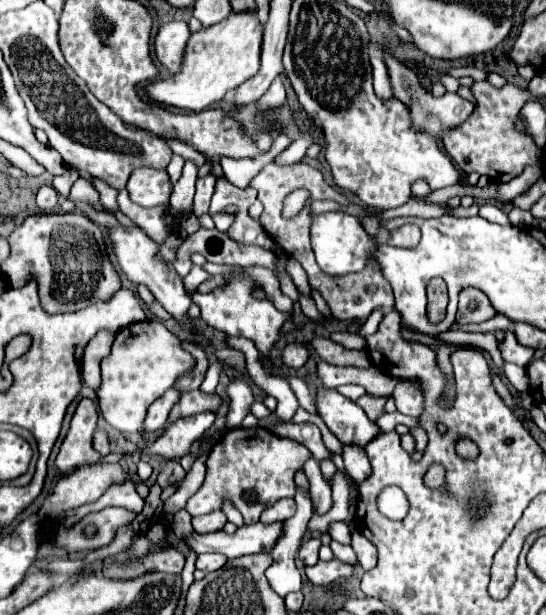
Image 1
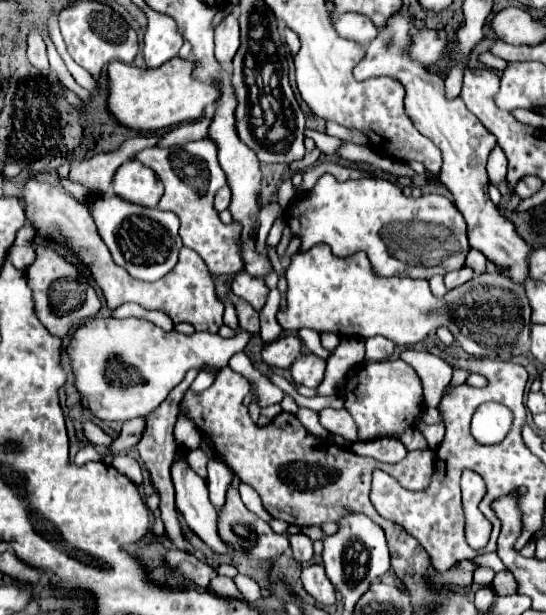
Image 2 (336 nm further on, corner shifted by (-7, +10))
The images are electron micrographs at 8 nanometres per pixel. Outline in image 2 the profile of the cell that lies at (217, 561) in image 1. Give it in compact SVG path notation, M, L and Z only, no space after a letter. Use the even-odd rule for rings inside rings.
M210 458L208 460L208 490L210 490L210 500L216 508L220 508L226 500L226 490L232 482L232 470L228 470L228 466L224 466L224 462L220 462L220 458Z

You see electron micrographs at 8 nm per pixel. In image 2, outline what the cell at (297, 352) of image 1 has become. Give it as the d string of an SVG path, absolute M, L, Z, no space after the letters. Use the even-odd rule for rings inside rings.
M288 334L266 344L260 356L270 368L290 368L292 362L300 356L300 350L302 350L300 338L294 334Z

